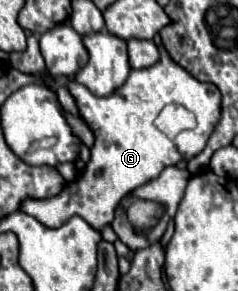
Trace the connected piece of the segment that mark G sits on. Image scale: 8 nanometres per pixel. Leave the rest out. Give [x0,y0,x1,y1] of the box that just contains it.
[22,48,220,230]

